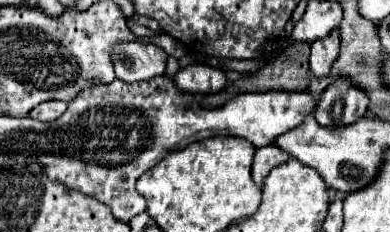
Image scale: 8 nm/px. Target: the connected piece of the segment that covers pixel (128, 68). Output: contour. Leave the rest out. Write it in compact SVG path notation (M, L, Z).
M139 42L117 44L117 48L111 50L111 58L115 64L115 76L123 82L139 82L161 76L167 64L163 48Z

